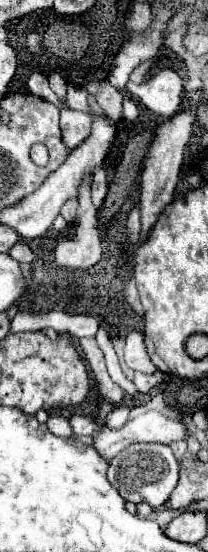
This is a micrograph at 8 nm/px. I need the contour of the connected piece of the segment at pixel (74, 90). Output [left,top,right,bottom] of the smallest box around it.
[66,85,91,113]

